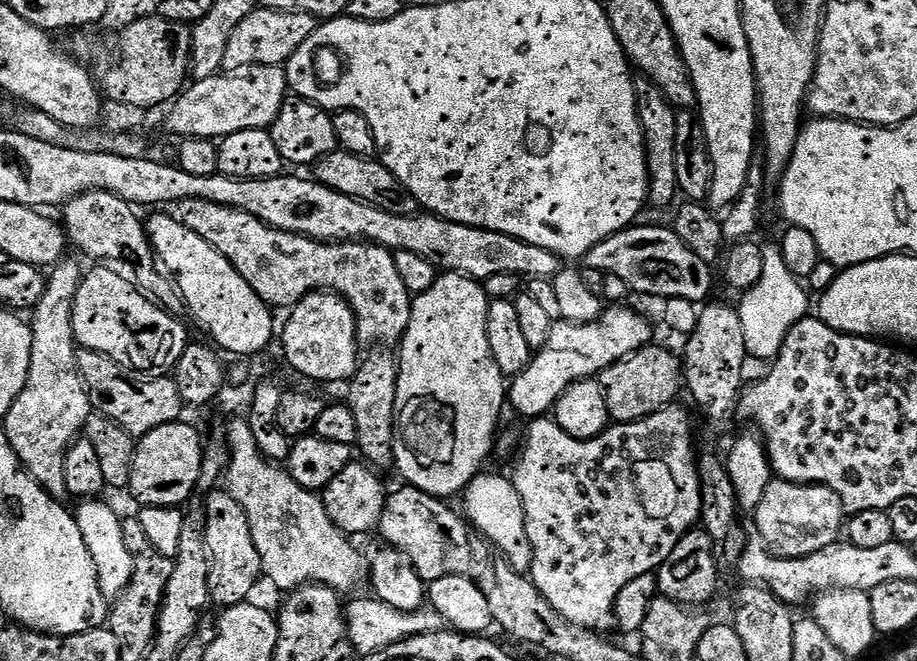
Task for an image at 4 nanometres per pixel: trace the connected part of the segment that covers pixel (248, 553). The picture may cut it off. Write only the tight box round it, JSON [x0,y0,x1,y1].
[202,490,262,609]

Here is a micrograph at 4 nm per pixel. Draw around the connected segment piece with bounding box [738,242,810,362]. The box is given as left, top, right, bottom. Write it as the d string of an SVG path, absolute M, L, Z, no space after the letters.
M765 243L763 249L762 278L758 278L757 284L750 291L739 297L738 311L742 318L742 338L746 338L749 357L753 361L756 359L772 362L779 356L782 342L786 342L786 334L790 334L798 321L809 315L810 292L797 276L790 274L790 266L786 266L782 258L779 243Z

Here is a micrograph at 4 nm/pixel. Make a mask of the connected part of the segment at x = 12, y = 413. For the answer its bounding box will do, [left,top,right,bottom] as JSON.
[2,258,94,501]

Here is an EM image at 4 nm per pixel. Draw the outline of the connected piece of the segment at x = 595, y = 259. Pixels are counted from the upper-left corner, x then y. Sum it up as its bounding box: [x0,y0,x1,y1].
[582,226,713,302]

